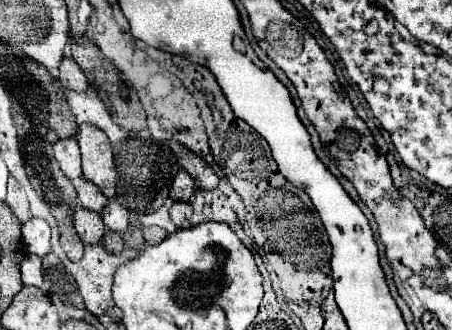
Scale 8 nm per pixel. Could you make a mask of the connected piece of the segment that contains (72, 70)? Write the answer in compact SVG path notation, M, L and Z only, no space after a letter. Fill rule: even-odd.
M67 57L59 65L59 81L63 87L67 87L69 91L75 91L75 93L85 93L89 89L85 73L79 69L79 65L75 61L71 61Z

